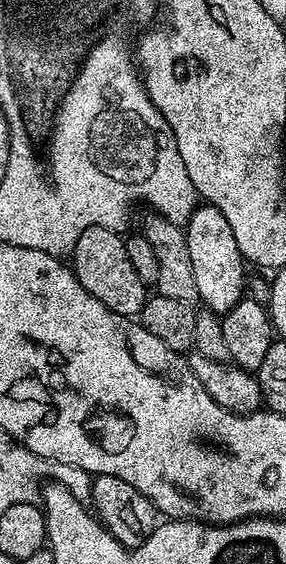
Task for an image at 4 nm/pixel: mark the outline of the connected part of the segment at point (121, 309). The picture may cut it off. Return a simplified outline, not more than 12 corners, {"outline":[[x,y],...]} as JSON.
{"outline":[[82,230],[70,253],[78,282],[112,312],[139,317],[150,295],[125,237]]}

